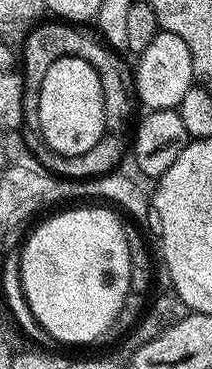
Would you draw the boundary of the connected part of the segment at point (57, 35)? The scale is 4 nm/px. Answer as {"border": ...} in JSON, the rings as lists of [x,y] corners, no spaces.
{"border":[[[47,19],[36,24],[35,29],[23,41],[23,53],[21,49],[21,72],[23,75],[23,88],[27,91],[27,109],[31,109],[31,85],[41,85],[39,77],[45,79],[43,73],[43,61],[56,61],[62,57],[76,57],[85,59],[97,71],[101,79],[101,91],[103,92],[103,110],[105,111],[105,127],[111,137],[103,141],[98,148],[87,153],[87,157],[81,157],[79,161],[49,161],[45,167],[51,173],[64,179],[79,177],[78,179],[90,179],[93,177],[104,177],[107,173],[114,173],[120,168],[123,156],[129,153],[129,125],[127,120],[131,112],[137,109],[137,98],[135,95],[135,74],[132,66],[122,61],[116,50],[108,47],[102,40],[90,37],[82,33],[82,28],[71,23],[64,23],[59,19]]]}

